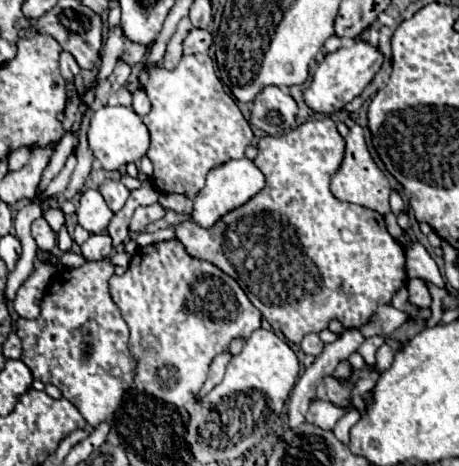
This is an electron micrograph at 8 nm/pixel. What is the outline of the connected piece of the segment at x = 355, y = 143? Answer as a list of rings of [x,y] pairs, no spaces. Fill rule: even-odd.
[[[352,127],[348,137],[346,137],[346,155],[344,155],[344,161],[342,161],[342,167],[338,169],[338,173],[332,177],[332,193],[334,197],[342,199],[342,201],[348,201],[348,203],[356,203],[356,205],[362,205],[362,207],[368,207],[372,211],[378,211],[380,215],[386,215],[390,213],[390,203],[388,203],[388,197],[390,197],[390,183],[386,179],[386,175],[380,171],[380,167],[374,163],[370,151],[368,151],[368,145],[364,141],[364,131],[362,127]]]

